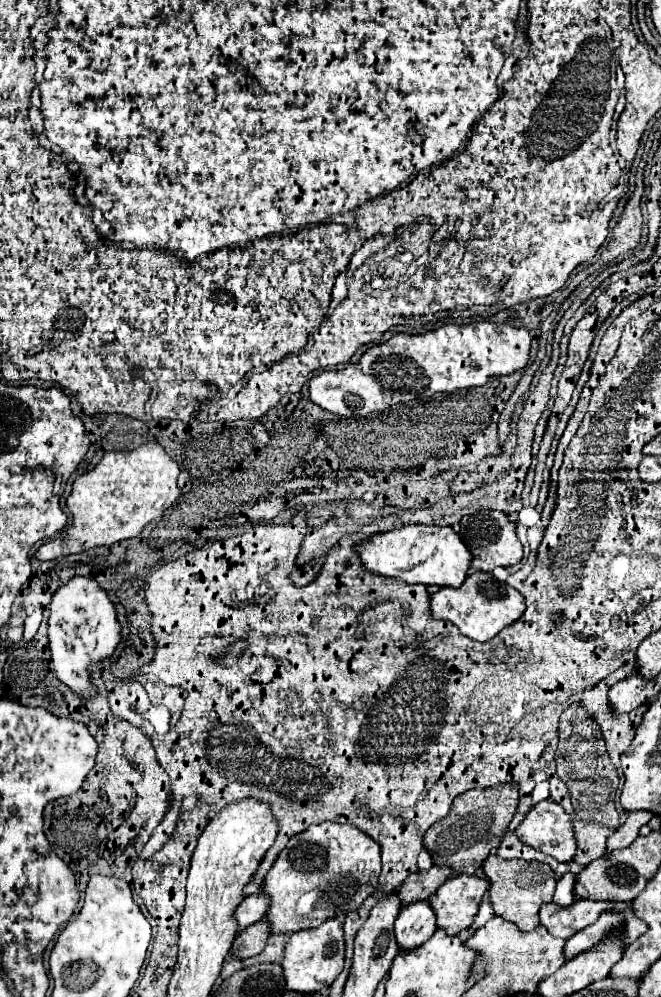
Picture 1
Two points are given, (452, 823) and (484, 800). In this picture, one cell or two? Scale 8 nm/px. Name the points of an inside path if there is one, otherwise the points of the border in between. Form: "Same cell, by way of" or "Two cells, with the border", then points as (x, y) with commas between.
Same cell, by way of (472, 817)

